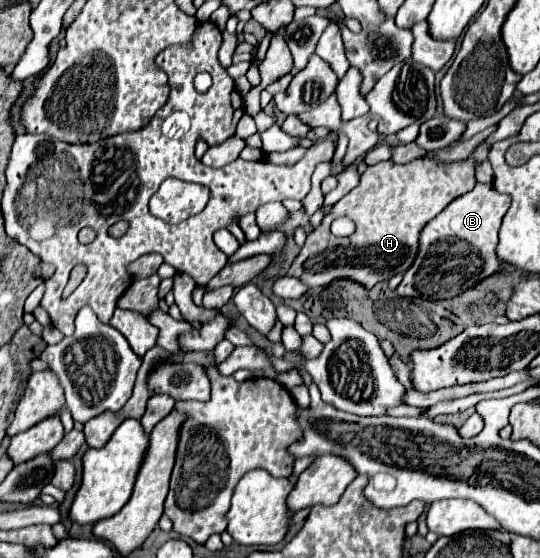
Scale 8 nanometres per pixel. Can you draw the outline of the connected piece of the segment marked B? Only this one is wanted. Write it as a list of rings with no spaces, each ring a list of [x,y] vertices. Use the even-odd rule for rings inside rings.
[[[480,184],[454,198],[436,218],[432,218],[420,232],[420,246],[414,264],[406,270],[400,286],[396,288],[398,296],[440,300],[454,298],[468,286],[476,284],[480,278],[486,278],[500,270],[496,256],[498,228],[500,220],[508,210],[508,196],[494,190],[492,184]],[[470,246],[476,252],[470,256]]]

